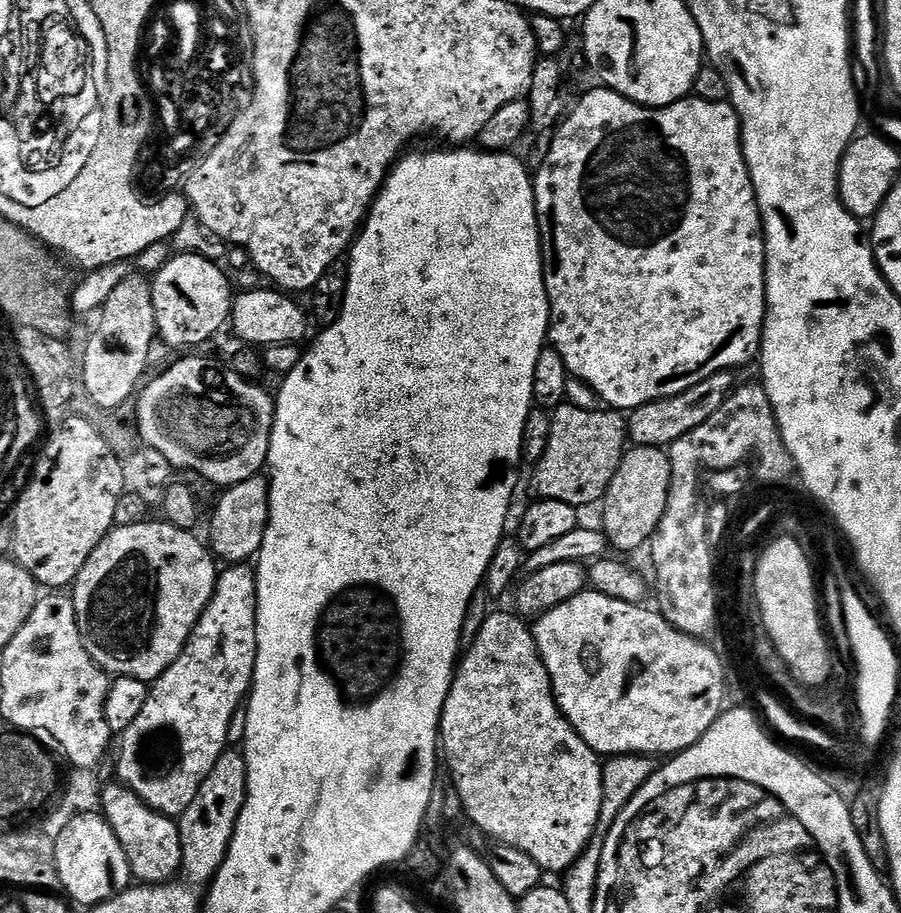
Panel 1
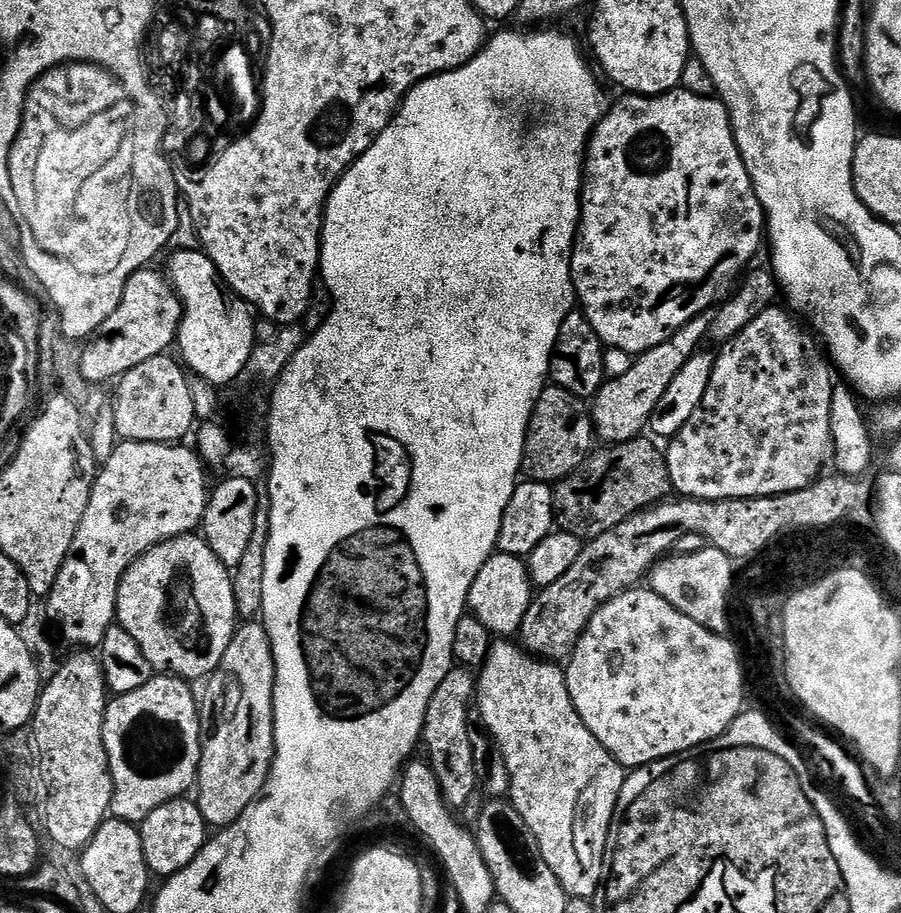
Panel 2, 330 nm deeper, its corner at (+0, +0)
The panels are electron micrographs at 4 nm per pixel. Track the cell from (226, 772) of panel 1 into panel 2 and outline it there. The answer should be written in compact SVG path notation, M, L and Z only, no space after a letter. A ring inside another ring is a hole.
M244 622L237 627L235 635L232 637L230 646L226 646L226 654L222 654L222 662L207 677L206 683L203 685L204 696L202 692L202 708L206 715L202 720L202 739L200 742L200 774L198 777L198 792L200 788L200 796L198 795L198 803L200 813L204 819L204 823L216 830L223 830L228 827L231 821L236 820L242 814L242 810L246 810L246 806L250 806L250 802L254 802L260 796L260 791L264 789L264 784L268 780L268 775L272 769L272 759L276 753L276 739L274 738L274 718L272 717L272 699L274 698L274 686L276 685L276 667L274 666L274 658L272 657L272 643L268 641L268 631L260 622Z

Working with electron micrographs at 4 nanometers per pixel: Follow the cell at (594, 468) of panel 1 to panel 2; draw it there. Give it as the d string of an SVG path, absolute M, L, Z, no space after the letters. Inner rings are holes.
M711 311L695 316L690 322L686 322L686 326L682 326L682 330L666 338L666 342L654 346L648 352L641 352L621 376L616 376L613 380L612 377L605 379L604 385L596 391L590 404L595 435L599 439L601 436L605 445L637 439L647 429L650 414L654 414L654 406L658 406L662 394L666 394L674 374L678 374L678 370L682 370L682 366L690 362L695 352L701 351L703 344L700 343L708 340L712 317Z

